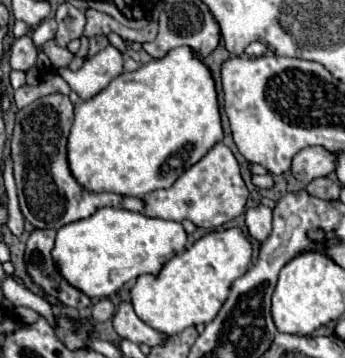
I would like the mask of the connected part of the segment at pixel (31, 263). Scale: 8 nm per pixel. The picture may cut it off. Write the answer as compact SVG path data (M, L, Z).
M34 229L28 243L26 243L26 273L30 279L48 295L54 295L64 303L66 307L84 309L90 305L90 297L86 297L82 291L74 289L66 283L66 279L56 271L56 265L52 261L52 247L54 247L56 231L54 229Z

